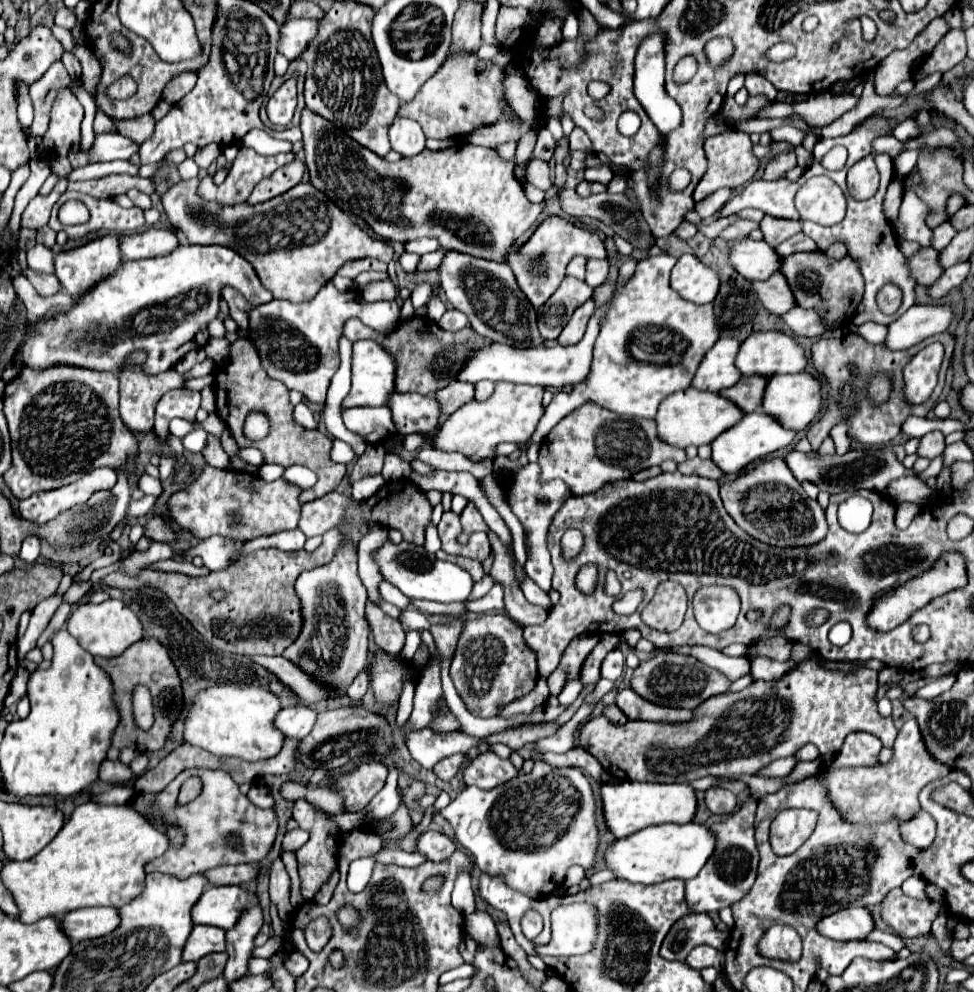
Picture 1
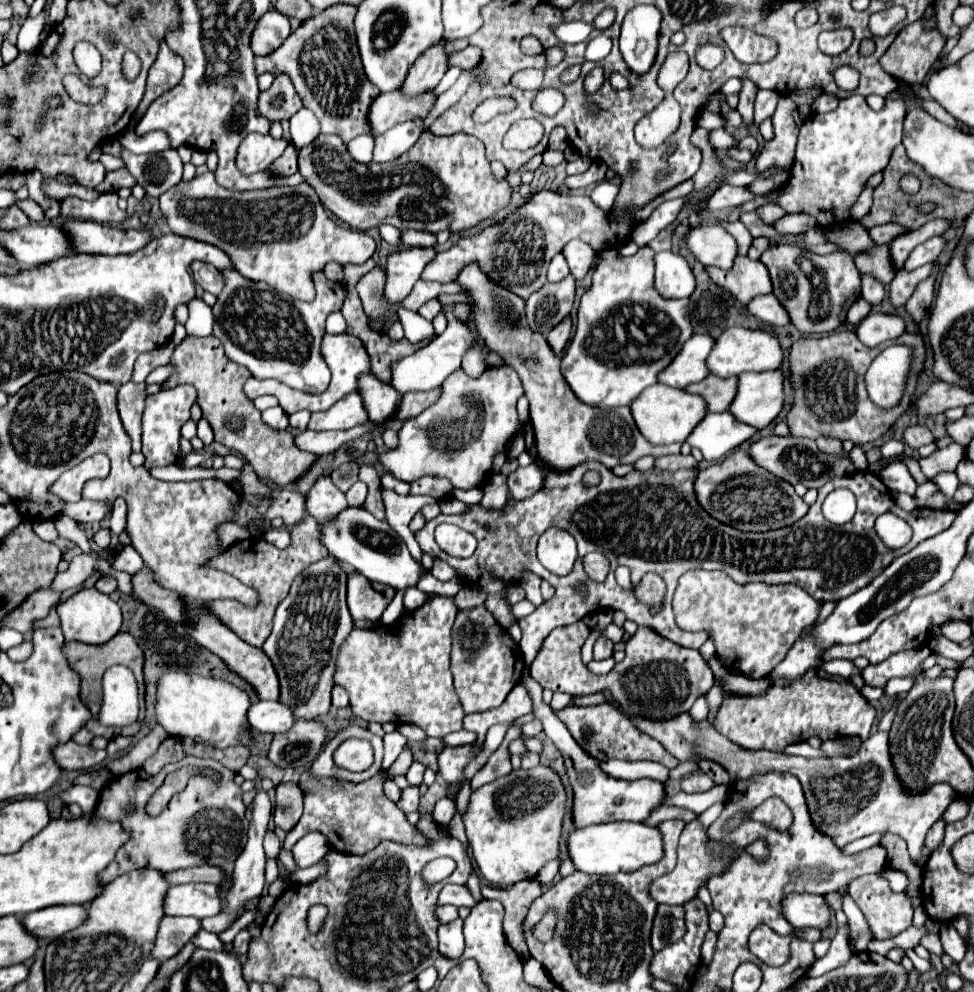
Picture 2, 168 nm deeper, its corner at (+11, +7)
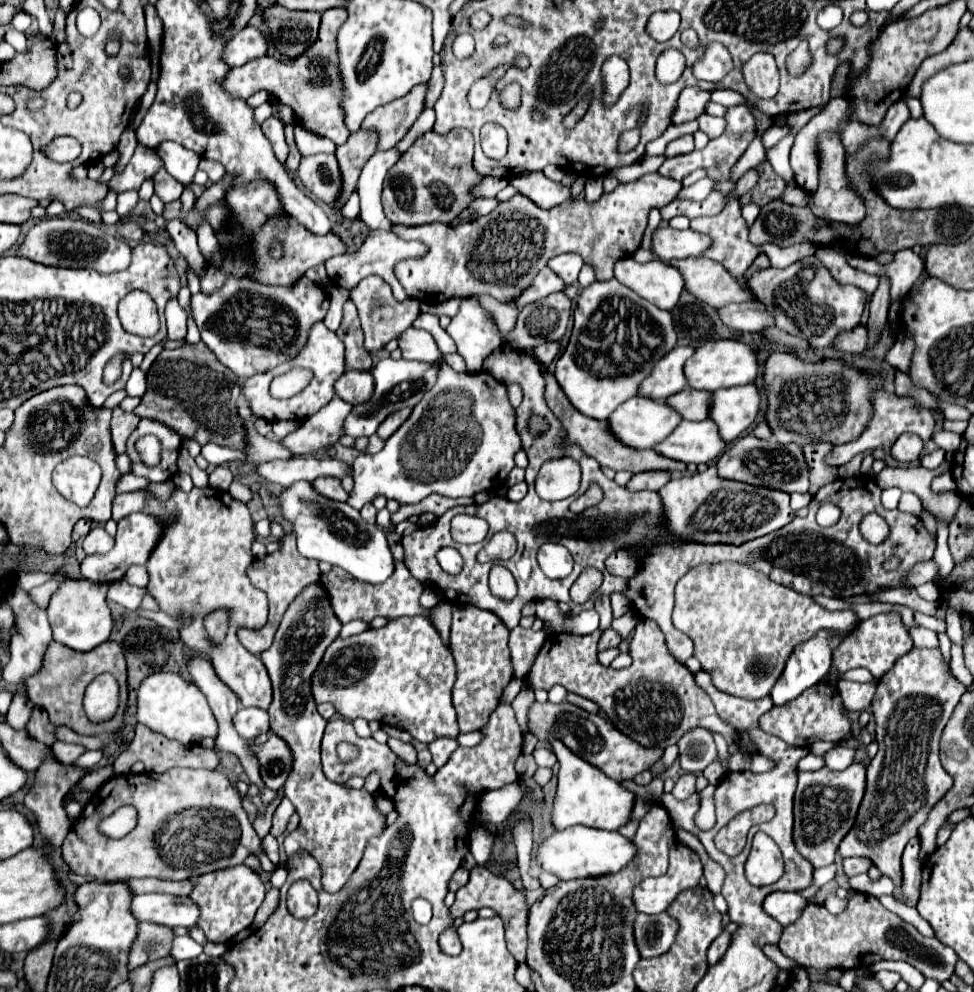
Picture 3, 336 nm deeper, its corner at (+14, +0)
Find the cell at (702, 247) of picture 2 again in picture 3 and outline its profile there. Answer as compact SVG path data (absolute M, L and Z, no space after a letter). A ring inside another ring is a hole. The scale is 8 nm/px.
M658 227L652 235L652 249L662 261L704 257L710 245L712 239L708 235L696 233L692 229L678 231L672 227Z

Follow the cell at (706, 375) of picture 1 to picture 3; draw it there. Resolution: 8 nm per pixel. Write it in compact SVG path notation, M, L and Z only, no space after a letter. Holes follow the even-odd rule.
M694 347L672 349L664 359L660 359L660 363L656 363L648 379L644 379L644 385L640 385L640 395L656 401L666 401L670 395L682 391L688 385L688 379L684 375L684 363L694 353Z

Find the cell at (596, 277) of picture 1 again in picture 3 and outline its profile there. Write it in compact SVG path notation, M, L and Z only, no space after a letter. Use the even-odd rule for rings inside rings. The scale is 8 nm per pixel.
M564 253L564 255L558 255L558 257L554 257L554 259L548 261L548 267L550 267L554 273L558 273L558 275L564 279L566 285L576 283L582 265L584 265L584 261L582 261L580 255L576 255L576 253Z

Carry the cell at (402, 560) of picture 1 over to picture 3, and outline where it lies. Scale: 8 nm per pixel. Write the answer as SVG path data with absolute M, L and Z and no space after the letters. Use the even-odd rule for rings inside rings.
M300 481L284 489L280 501L282 515L292 523L298 541L298 551L304 557L338 565L356 579L372 585L384 583L394 573L394 557L384 531L360 519L360 513L348 503L336 503L324 499L322 495L316 495L308 481Z

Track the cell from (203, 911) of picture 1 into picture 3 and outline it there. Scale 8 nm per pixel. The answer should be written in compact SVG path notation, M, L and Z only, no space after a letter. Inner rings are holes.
M166 893L134 895L132 913L140 921L152 921L168 927L194 927L200 919L200 907L190 897Z

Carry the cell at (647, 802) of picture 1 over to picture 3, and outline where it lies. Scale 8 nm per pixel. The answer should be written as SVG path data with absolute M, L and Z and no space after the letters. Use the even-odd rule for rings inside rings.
M548 739L548 745L558 757L560 773L558 773L558 791L554 799L552 823L556 829L566 829L572 825L586 825L594 829L618 831L622 825L630 821L636 795L628 791L622 783L612 781L598 767L588 765L576 753L572 753L560 739Z

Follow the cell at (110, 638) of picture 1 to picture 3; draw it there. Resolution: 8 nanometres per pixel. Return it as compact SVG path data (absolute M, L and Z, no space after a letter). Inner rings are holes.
M66 581L52 595L50 605L46 609L48 621L54 633L54 641L74 649L74 651L92 651L94 647L108 641L112 633L112 615L106 605L108 585L92 583L92 581Z

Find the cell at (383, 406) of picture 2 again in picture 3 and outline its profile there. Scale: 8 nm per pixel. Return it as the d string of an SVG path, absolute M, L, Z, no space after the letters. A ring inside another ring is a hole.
M346 371L336 383L336 395L352 405L360 405L372 399L374 395L374 379L372 373L362 371Z

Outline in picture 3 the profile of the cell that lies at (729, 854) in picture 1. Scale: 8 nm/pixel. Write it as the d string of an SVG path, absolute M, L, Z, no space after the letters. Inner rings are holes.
M674 843L670 847L670 867L668 867L668 873L662 875L662 877L650 877L650 879L644 879L636 891L634 891L634 903L636 903L636 909L640 913L662 913L666 911L674 901L676 897L686 891L686 889L694 889L698 885L702 877L702 861L698 859L698 853L692 851L690 847L682 845L682 843Z

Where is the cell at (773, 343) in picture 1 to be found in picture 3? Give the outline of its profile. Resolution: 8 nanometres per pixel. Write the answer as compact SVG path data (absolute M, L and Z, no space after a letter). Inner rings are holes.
M720 339L720 341L704 343L704 347L696 349L696 355L688 359L688 363L684 365L684 373L688 375L688 385L702 391L716 391L722 387L754 383L758 371L760 371L760 363L758 363L756 349L752 349L750 345L738 339Z

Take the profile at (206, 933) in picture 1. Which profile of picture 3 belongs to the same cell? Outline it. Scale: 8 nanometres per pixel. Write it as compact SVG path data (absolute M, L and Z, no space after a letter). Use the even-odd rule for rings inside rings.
M140 923L140 935L136 937L136 943L132 947L130 955L130 967L136 969L148 961L168 957L172 951L174 931L166 925L158 923Z

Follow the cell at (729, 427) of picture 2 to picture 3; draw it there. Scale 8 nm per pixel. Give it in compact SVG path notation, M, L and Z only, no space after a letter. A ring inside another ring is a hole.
M706 419L706 421L682 421L680 427L668 439L664 439L664 443L660 443L660 447L654 447L654 449L660 451L660 455L676 459L676 461L710 463L712 459L716 459L726 449L726 445L728 443L720 437L718 425L712 419Z

